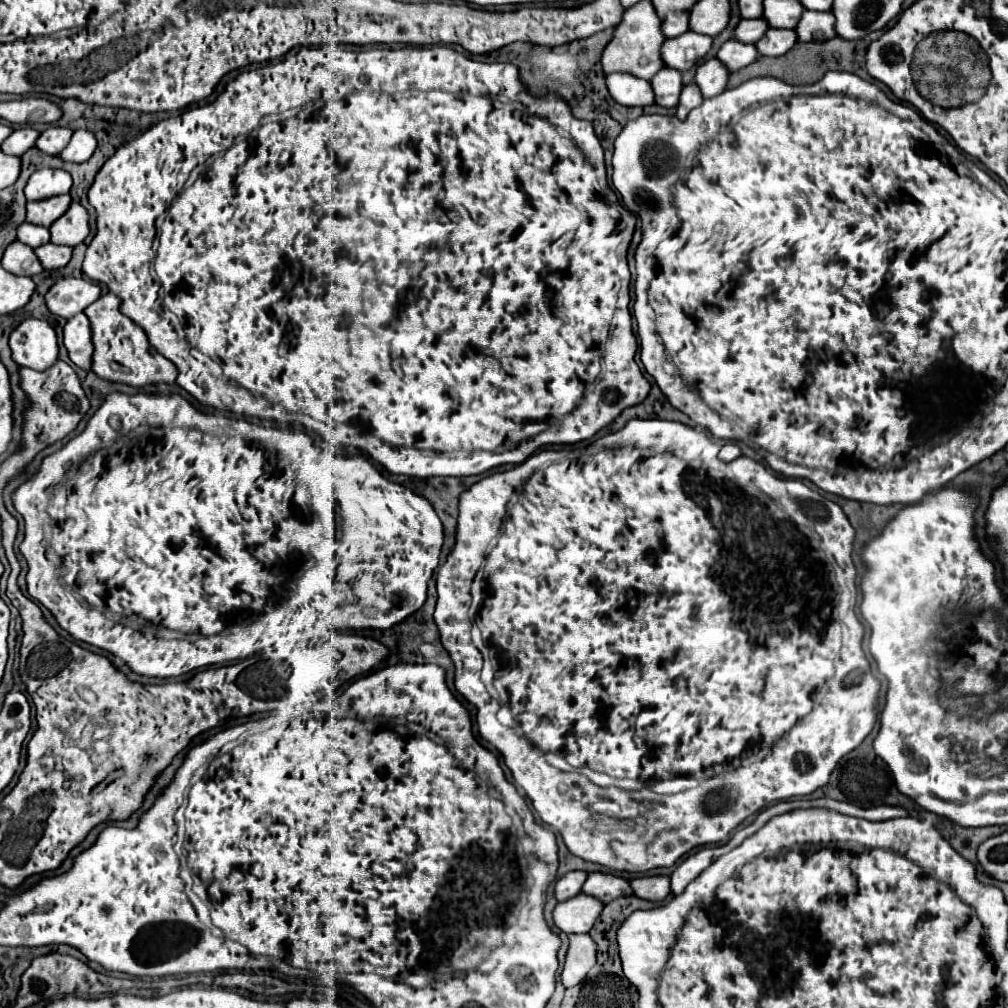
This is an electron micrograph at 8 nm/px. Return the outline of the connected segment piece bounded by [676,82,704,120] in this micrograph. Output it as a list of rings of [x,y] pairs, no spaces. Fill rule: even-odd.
[[[692,82],[692,84],[686,84],[684,86],[684,90],[682,90],[682,94],[680,94],[680,102],[678,102],[678,112],[676,112],[676,116],[680,118],[680,120],[686,120],[686,116],[690,114],[690,110],[694,110],[694,108],[698,108],[700,104],[702,104],[702,92],[698,90],[698,86]]]

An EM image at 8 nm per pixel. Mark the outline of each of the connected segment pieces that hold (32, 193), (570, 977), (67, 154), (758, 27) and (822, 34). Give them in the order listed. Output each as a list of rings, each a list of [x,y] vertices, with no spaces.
[[[42,168],[34,172],[24,188],[24,194],[28,200],[44,200],[50,196],[66,194],[72,186],[72,178],[66,170],[52,170],[52,168]]]
[[[572,934],[566,964],[562,970],[562,982],[566,988],[582,984],[586,974],[596,964],[596,942],[590,934]]]
[[[76,130],[68,146],[60,152],[60,158],[66,162],[84,162],[96,150],[96,136],[90,130]]]
[[[754,18],[754,20],[740,20],[736,26],[736,40],[746,42],[746,44],[756,44],[768,30],[768,22],[764,18]]]
[[[806,10],[796,26],[798,32],[798,40],[800,42],[822,42],[822,40],[830,40],[836,36],[836,26],[834,26],[836,18],[834,14],[828,12],[814,12],[814,10]]]

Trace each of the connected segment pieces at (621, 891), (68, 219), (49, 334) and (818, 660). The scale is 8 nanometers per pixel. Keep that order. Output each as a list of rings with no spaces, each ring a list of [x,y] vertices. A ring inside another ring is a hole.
[[[592,872],[588,874],[588,880],[582,886],[584,894],[602,898],[602,902],[612,902],[614,898],[620,896],[632,896],[634,890],[630,886],[630,882],[622,876],[616,874],[608,874],[608,872]]]
[[[72,202],[70,210],[66,214],[62,214],[52,226],[50,226],[50,234],[52,234],[52,242],[54,244],[66,244],[66,246],[76,246],[80,244],[88,234],[90,234],[90,214],[88,210],[78,204]]]
[[[26,318],[10,334],[12,358],[20,366],[46,370],[58,362],[58,336],[46,320]]]
[[[630,420],[622,430],[611,432],[605,435],[602,438],[596,440],[592,445],[594,445],[593,449],[596,450],[596,454],[593,452],[580,452],[580,454],[576,454],[576,458],[578,458],[578,462],[582,462],[580,466],[574,466],[572,464],[572,452],[570,450],[562,450],[564,452],[564,456],[566,458],[562,458],[562,460],[558,460],[558,454],[560,452],[556,452],[556,450],[542,450],[542,452],[538,452],[538,454],[534,454],[534,456],[530,456],[526,462],[522,462],[522,464],[518,464],[518,466],[514,466],[514,468],[510,468],[510,470],[504,470],[504,472],[496,472],[496,474],[490,474],[490,476],[486,476],[486,478],[482,478],[480,482],[476,482],[472,488],[468,488],[466,492],[462,492],[460,494],[460,514],[458,514],[458,526],[456,526],[456,544],[454,544],[454,548],[450,550],[450,554],[446,556],[446,562],[438,568],[438,604],[436,604],[436,610],[434,610],[434,622],[436,622],[436,626],[438,626],[438,632],[440,632],[440,640],[442,640],[442,646],[448,650],[448,654],[450,654],[450,658],[452,658],[452,662],[454,662],[454,666],[456,666],[456,690],[470,702],[470,704],[474,704],[476,706],[476,722],[478,722],[478,730],[480,730],[480,736],[484,738],[484,740],[488,740],[486,742],[488,744],[487,749],[489,748],[490,751],[497,753],[500,752],[502,754],[502,758],[504,758],[504,764],[510,768],[510,772],[512,772],[512,776],[514,776],[514,780],[516,780],[516,784],[526,792],[526,796],[532,800],[532,806],[534,806],[534,810],[540,814],[540,818],[544,820],[544,824],[548,824],[548,826],[552,826],[554,830],[558,830],[560,834],[562,834],[562,838],[564,838],[564,842],[566,842],[566,846],[568,846],[568,850],[574,854],[574,856],[580,856],[580,858],[584,858],[584,860],[590,860],[590,862],[596,862],[596,864],[602,864],[602,866],[606,866],[606,868],[612,868],[612,870],[618,870],[618,872],[646,872],[646,870],[652,870],[652,868],[660,868],[660,866],[672,866],[672,864],[676,864],[684,854],[688,854],[692,848],[698,848],[698,846],[704,846],[704,844],[718,844],[718,842],[726,842],[728,838],[730,838],[730,832],[734,830],[734,828],[738,828],[750,814],[756,814],[756,812],[760,812],[760,810],[764,810],[766,806],[770,806],[770,804],[774,804],[774,802],[780,802],[780,800],[788,800],[788,798],[792,798],[792,796],[806,796],[806,794],[812,794],[816,788],[820,788],[820,786],[826,786],[828,784],[828,780],[830,780],[830,774],[832,774],[832,770],[836,768],[836,764],[840,762],[840,758],[842,756],[846,756],[848,752],[852,752],[854,748],[858,748],[860,744],[862,744],[862,740],[872,732],[872,728],[874,728],[874,724],[876,724],[876,720],[878,720],[878,712],[880,712],[880,704],[878,704],[878,694],[880,694],[880,680],[872,674],[872,668],[870,668],[870,662],[868,662],[868,658],[866,658],[866,654],[864,654],[864,650],[862,650],[862,640],[864,640],[864,626],[862,626],[862,622],[860,622],[860,618],[856,616],[856,612],[854,612],[854,608],[856,608],[857,600],[860,596],[860,591],[858,585],[856,583],[857,578],[857,569],[854,566],[854,562],[852,562],[852,550],[854,550],[854,538],[856,538],[856,530],[854,530],[854,526],[850,524],[850,520],[848,520],[848,516],[844,514],[844,510],[836,504],[836,502],[832,502],[832,500],[826,500],[824,496],[815,488],[808,486],[805,482],[801,482],[798,480],[792,480],[790,478],[786,478],[782,472],[774,471],[768,462],[766,462],[766,458],[760,454],[760,450],[758,448],[754,448],[754,446],[750,446],[748,442],[746,442],[746,438],[744,440],[735,440],[736,446],[740,448],[740,456],[737,459],[731,462],[722,462],[720,458],[718,458],[718,444],[714,444],[704,432],[696,432],[694,428],[690,428],[690,426],[686,426],[686,424],[682,424],[682,422],[668,422],[668,420]],[[682,458],[688,458],[688,462],[690,460],[700,460],[700,462],[704,462],[706,466],[698,466],[698,470],[686,470],[686,460],[682,460]],[[514,490],[516,490],[516,502],[512,504],[512,508],[508,510],[508,500],[510,500],[510,496],[514,494]],[[762,530],[762,534],[754,534],[754,538],[752,538],[752,542],[748,542],[748,550],[746,550],[746,536],[750,536],[752,532],[760,532]],[[730,548],[740,548],[742,552],[742,556],[738,558],[738,560],[742,560],[742,586],[744,586],[744,590],[728,590],[728,592],[732,592],[732,594],[728,594],[726,592],[726,588],[724,588],[724,584],[722,584],[721,573],[722,568],[720,568],[719,558],[726,558],[724,554],[730,550]],[[486,580],[486,598],[482,600],[482,606],[480,606],[480,610],[478,610],[478,616],[476,616],[476,624],[478,624],[478,628],[480,628],[480,632],[482,632],[482,638],[484,638],[484,642],[486,644],[490,644],[490,646],[494,646],[494,648],[502,648],[504,650],[504,654],[508,656],[508,664],[510,664],[510,676],[508,676],[508,694],[510,694],[510,708],[514,710],[514,716],[516,716],[516,720],[520,722],[520,726],[522,726],[522,730],[524,730],[524,734],[526,734],[526,738],[530,738],[530,742],[524,738],[524,734],[518,730],[518,728],[514,728],[514,726],[502,726],[502,722],[498,720],[498,710],[500,710],[500,704],[498,704],[498,700],[494,700],[490,694],[488,694],[488,690],[486,690],[486,686],[482,684],[482,680],[480,680],[480,670],[482,670],[482,654],[480,654],[480,650],[472,644],[472,638],[470,638],[470,628],[472,628],[472,624],[470,624],[470,618],[468,618],[468,608],[470,608],[470,600],[472,599],[471,592],[481,592],[483,591],[482,582]],[[826,682],[826,686],[824,686],[824,698],[822,698],[822,702],[820,704],[816,704],[814,706],[814,702],[812,702],[812,696],[814,696],[814,692],[816,692],[816,688],[818,686],[822,686]],[[772,746],[772,750],[766,754],[766,756],[758,756],[758,754],[754,754],[754,750],[756,752],[760,752],[760,750],[768,750]],[[544,752],[554,752],[554,754],[558,754],[558,756],[562,756],[562,758],[566,758],[572,766],[576,766],[576,768],[584,768],[584,766],[588,766],[588,768],[592,768],[592,770],[602,770],[602,772],[606,772],[606,774],[610,774],[610,776],[616,776],[616,778],[632,778],[632,780],[640,780],[640,782],[660,782],[660,780],[670,780],[670,778],[678,778],[678,776],[696,776],[698,778],[698,774],[700,772],[704,772],[704,770],[708,770],[708,768],[712,768],[712,766],[716,766],[716,764],[728,764],[728,766],[736,766],[736,770],[732,770],[730,774],[728,774],[728,780],[726,780],[726,784],[718,784],[718,786],[702,786],[700,790],[698,788],[694,788],[694,790],[686,790],[686,792],[680,792],[680,794],[670,794],[670,796],[666,796],[666,794],[656,794],[656,792],[652,792],[652,790],[644,790],[644,792],[640,792],[640,802],[646,802],[648,804],[648,808],[646,809],[645,806],[641,805],[639,810],[639,814],[643,815],[644,824],[640,822],[640,820],[636,820],[636,822],[632,820],[623,820],[621,821],[620,830],[614,829],[614,831],[609,831],[608,828],[596,828],[596,822],[592,820],[592,814],[590,814],[590,810],[588,810],[588,806],[590,806],[590,802],[592,802],[592,798],[602,798],[602,790],[600,788],[596,788],[584,774],[580,774],[580,772],[562,772],[562,770],[558,770],[558,768],[554,768],[554,766],[550,766],[548,762],[546,762],[546,758],[544,758]],[[546,792],[558,792],[558,794],[562,794],[562,796],[558,796],[558,806],[542,806],[542,794],[546,794]]]

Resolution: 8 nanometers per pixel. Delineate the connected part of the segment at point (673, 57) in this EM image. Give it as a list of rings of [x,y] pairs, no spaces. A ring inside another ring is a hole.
[[[688,30],[682,36],[666,40],[666,46],[662,46],[662,56],[666,58],[666,66],[686,72],[708,54],[710,46],[712,46],[710,36]]]

